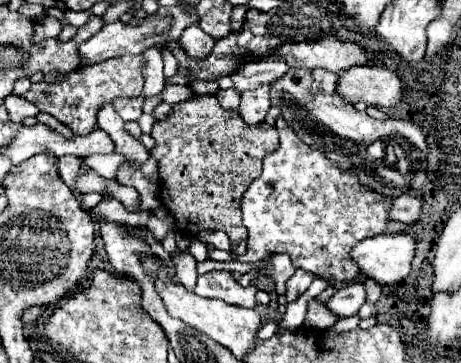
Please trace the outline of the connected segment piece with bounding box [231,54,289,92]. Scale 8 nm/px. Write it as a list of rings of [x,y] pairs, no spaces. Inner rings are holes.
[[[271,54],[265,60],[245,62],[243,68],[231,74],[231,80],[235,82],[235,90],[245,92],[245,90],[255,90],[265,82],[275,82],[287,72],[289,72],[289,66],[283,60],[283,56]]]

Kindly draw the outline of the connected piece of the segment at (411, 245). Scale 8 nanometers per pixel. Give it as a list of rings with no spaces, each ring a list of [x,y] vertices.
[[[377,234],[361,240],[351,256],[357,260],[361,274],[379,284],[397,284],[411,272],[417,238],[409,234]]]

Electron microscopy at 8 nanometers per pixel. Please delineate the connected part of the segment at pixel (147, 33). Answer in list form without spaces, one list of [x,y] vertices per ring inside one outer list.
[[[171,6],[171,8],[159,8],[157,14],[147,16],[141,24],[123,24],[121,20],[105,24],[91,40],[79,44],[79,60],[81,66],[103,62],[115,56],[125,56],[125,54],[143,54],[145,48],[151,48],[153,44],[161,42],[177,42],[183,34],[183,30],[191,24],[197,24],[199,16],[195,12],[195,6],[189,6],[189,10],[183,10],[181,6]]]

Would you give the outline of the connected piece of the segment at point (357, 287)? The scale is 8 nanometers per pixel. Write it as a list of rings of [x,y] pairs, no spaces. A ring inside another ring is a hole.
[[[351,282],[341,290],[337,290],[337,294],[327,302],[327,306],[339,318],[345,318],[345,316],[355,316],[357,310],[365,304],[365,300],[367,300],[367,294],[365,294],[363,282]]]

